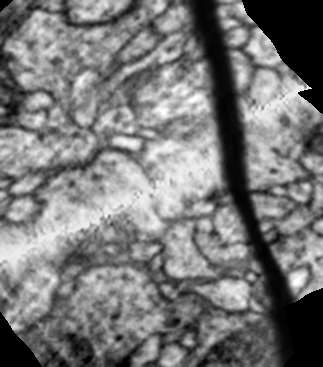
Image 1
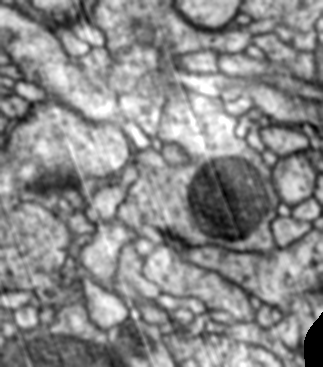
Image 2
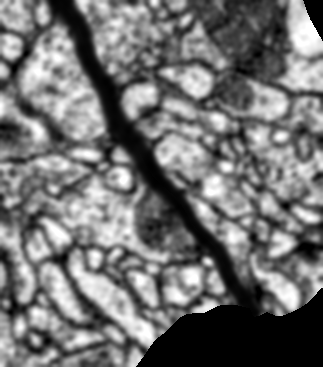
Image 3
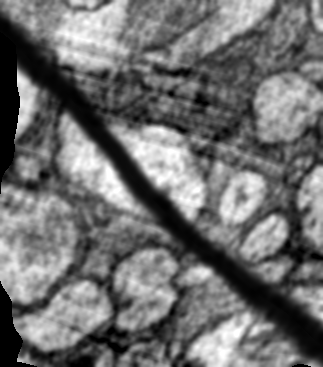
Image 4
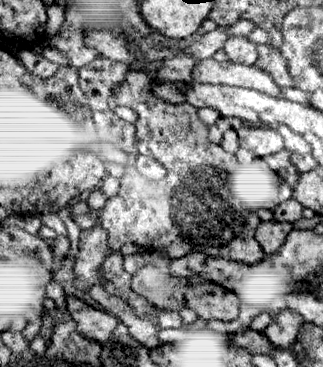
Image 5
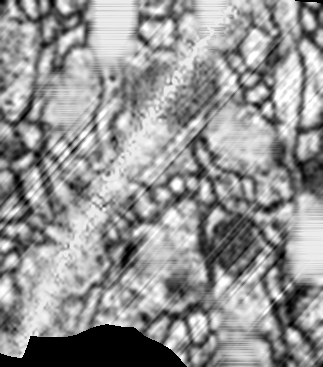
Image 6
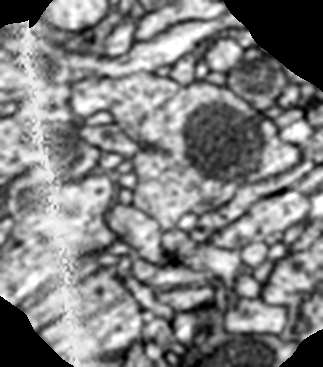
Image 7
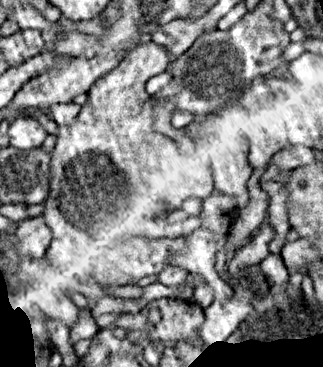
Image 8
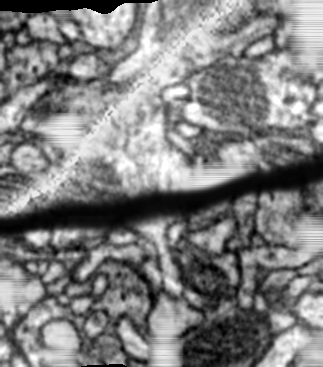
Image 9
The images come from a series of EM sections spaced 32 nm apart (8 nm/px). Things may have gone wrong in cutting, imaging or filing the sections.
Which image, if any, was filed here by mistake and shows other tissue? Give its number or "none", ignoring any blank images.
4

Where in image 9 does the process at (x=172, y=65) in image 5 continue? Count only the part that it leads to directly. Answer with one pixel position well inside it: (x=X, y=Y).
(x=85, y=67)

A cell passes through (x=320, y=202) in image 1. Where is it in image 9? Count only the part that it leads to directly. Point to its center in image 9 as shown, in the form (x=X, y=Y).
(x=6, y=267)

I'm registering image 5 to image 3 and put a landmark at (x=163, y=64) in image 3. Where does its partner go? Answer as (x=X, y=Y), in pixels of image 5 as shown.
(x=65, y=305)

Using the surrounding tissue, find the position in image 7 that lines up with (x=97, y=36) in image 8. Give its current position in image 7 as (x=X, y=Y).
(x=103, y=43)

